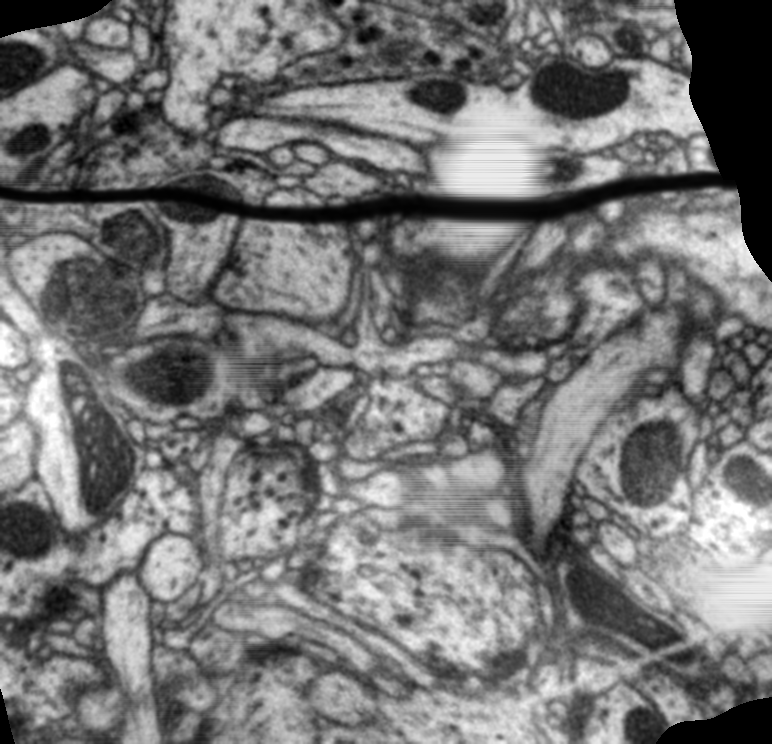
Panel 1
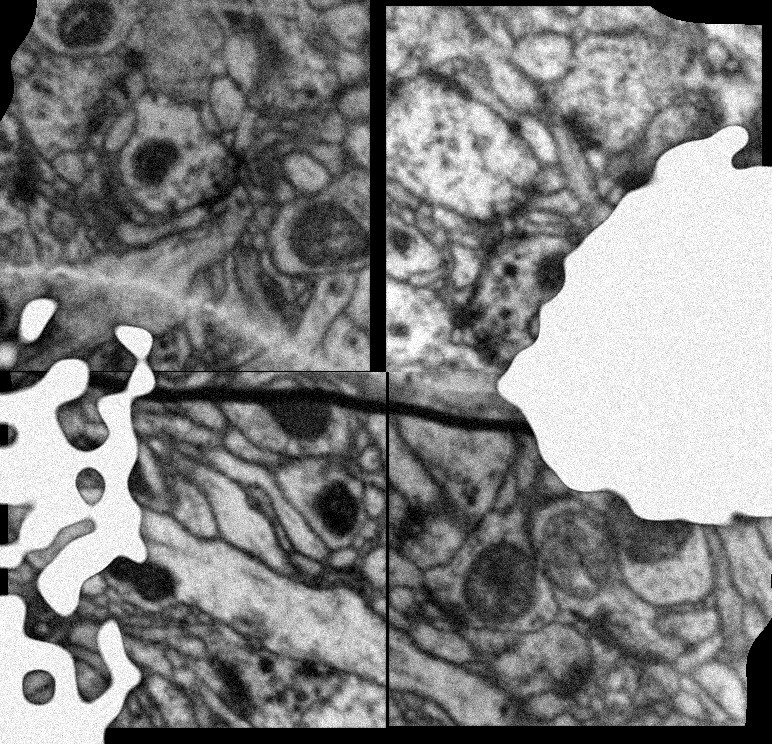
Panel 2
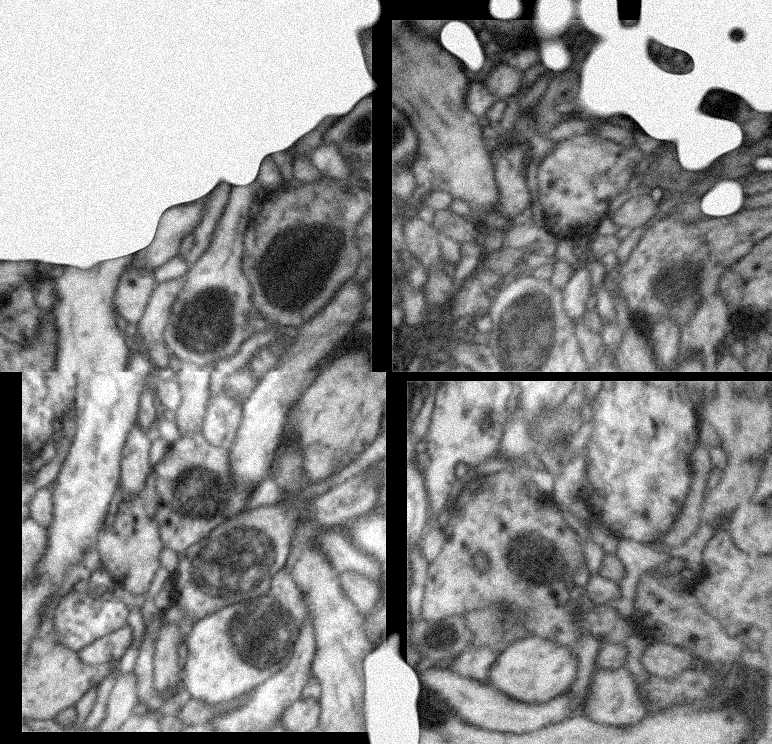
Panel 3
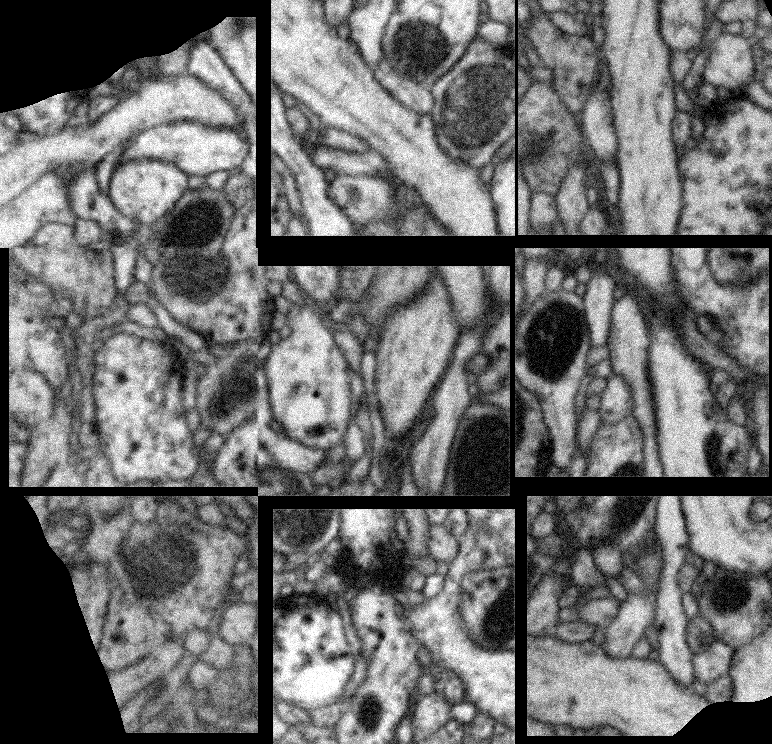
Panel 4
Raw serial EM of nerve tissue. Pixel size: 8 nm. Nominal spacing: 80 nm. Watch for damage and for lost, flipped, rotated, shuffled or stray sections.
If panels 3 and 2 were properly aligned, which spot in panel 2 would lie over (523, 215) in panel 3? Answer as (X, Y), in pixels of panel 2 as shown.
(201, 224)

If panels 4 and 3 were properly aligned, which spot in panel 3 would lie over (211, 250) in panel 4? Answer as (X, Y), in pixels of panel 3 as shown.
(513, 571)

